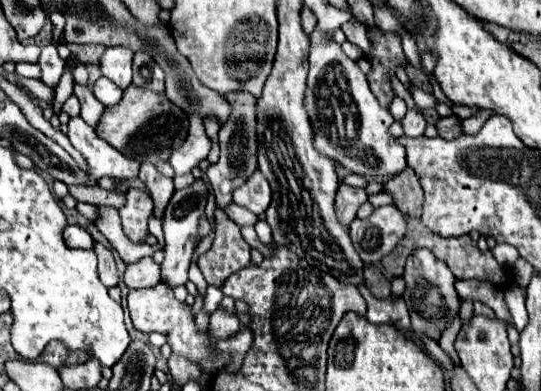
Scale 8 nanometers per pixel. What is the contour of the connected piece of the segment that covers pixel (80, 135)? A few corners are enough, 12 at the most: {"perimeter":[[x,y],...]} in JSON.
{"perimeter":[[72,117],[68,139],[92,179],[138,177],[140,163],[110,147],[84,119]]}

